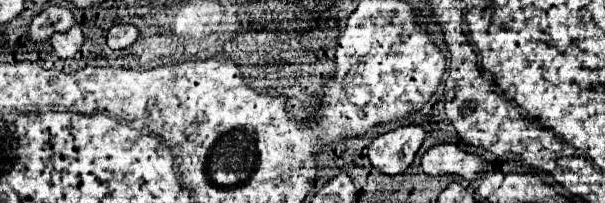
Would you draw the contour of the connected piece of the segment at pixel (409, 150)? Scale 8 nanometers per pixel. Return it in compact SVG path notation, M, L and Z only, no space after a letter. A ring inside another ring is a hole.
M404 125L396 131L380 135L368 149L368 159L374 169L384 175L398 175L414 161L416 151L424 141L424 129L420 125Z

